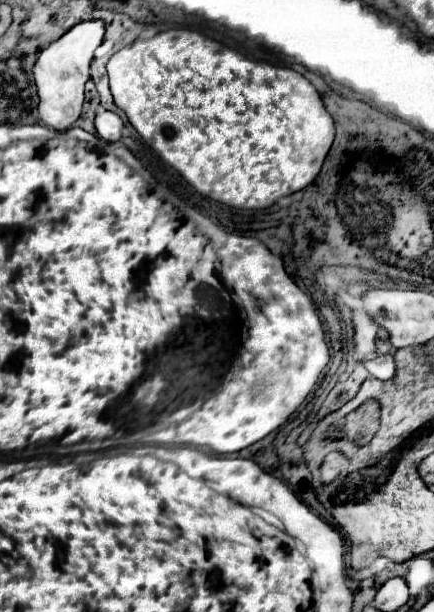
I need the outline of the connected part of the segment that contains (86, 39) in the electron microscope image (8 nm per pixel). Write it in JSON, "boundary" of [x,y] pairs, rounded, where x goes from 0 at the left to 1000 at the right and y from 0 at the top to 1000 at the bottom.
{"boundary":[[[196,33],[173,39],[136,65],[118,69],[108,78],[90,85],[90,95],[76,108],[76,124],[90,150],[90,190],[108,206],[145,216],[164,209],[182,193],[191,170],[191,144],[196,134],[205,131],[205,105],[214,85],[237,69],[237,59],[242,59],[237,33]]]}

